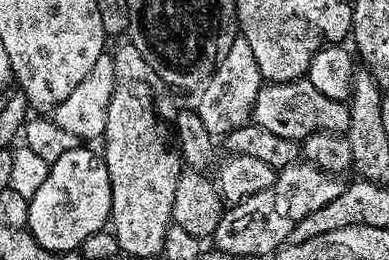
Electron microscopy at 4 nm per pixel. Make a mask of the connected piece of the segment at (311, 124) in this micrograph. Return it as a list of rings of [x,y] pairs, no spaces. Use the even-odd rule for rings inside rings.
[[[308,79],[289,80],[283,84],[263,83],[254,102],[253,123],[264,130],[272,130],[272,134],[280,134],[280,138],[292,138],[299,142],[314,132],[345,133],[350,126],[350,110],[343,101],[324,98],[316,86]]]

